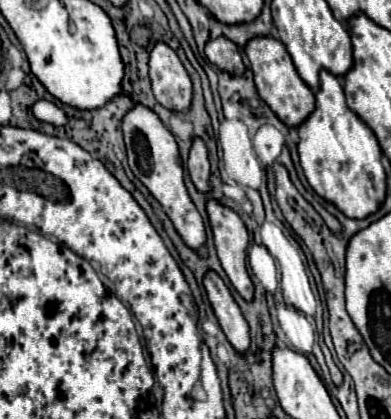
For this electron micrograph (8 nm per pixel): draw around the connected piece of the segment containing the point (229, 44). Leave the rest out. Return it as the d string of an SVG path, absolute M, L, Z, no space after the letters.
M216 38L206 44L206 56L212 64L216 64L220 70L232 74L232 76L242 76L246 66L242 58L242 50L228 38Z

